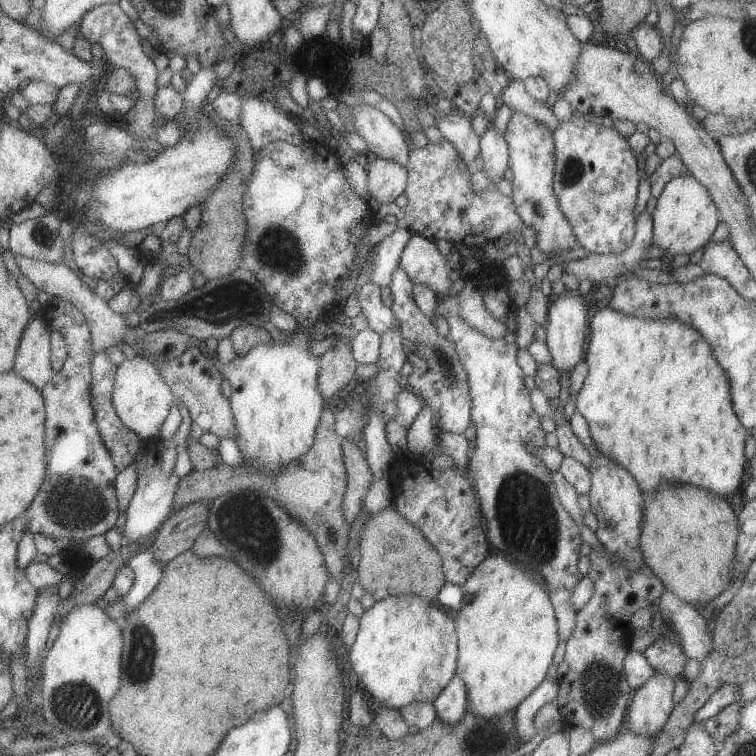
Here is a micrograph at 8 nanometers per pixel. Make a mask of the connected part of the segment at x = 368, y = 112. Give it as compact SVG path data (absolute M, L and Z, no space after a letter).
M350 107L354 113L354 133L358 133L367 142L368 157L378 156L407 168L412 148L406 134L388 116L374 107Z

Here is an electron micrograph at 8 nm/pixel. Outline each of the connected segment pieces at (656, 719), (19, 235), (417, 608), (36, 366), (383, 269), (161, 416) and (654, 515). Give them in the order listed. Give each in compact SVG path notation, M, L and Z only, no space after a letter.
M655 670L655 676L634 694L625 727L635 735L657 737L674 710L674 689L675 679Z
M55 209L45 216L22 223L10 222L8 246L13 255L22 255L47 263L62 263L65 242L61 235L62 222Z
M391 595L390 598L376 601L359 618L357 637L350 647L350 664L359 678L360 687L371 694L371 699L400 711L412 702L433 703L457 674L458 655L455 618L449 610L418 595Z
M32 318L22 333L13 368L40 390L55 373L51 365L51 333L45 319Z
M400 224L400 226L391 235L380 241L372 250L375 255L373 258L374 268L370 274L370 282L374 283L376 286L383 288L385 286L390 286L393 281L393 272L400 267L401 256L403 255L403 250L406 245L411 241L411 236L414 234L407 226Z
M142 355L126 359L117 365L112 393L113 405L120 420L131 431L138 434L146 443L150 438L159 436L159 432L177 399L156 365Z
M662 484L662 490L654 496L646 497L647 503L643 518L642 534L640 537L641 549L645 558L646 566L650 567L652 572L663 582L666 591L672 592L672 594L678 595L683 601L694 605L707 605L718 596L722 594L724 590L730 588L730 584L733 582L733 568L737 558L737 534L739 527L739 520L734 509L730 507L730 504L726 501L726 498L716 496L708 490L702 490L702 488L694 488L694 486L680 486L680 484Z

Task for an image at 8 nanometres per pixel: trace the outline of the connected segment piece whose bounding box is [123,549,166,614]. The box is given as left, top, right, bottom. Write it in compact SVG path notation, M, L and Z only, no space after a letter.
M146 549L128 559L126 565L130 566L135 574L130 592L123 596L128 614L131 610L137 609L150 596L154 587L158 586L166 564L157 559L152 549Z

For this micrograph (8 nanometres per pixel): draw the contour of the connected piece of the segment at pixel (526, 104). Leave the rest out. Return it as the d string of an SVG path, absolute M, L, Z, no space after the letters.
M514 79L510 81L499 96L500 104L506 104L514 113L530 115L534 120L546 125L555 131L560 126L560 121L554 116L552 109L546 102L535 99L525 89L524 80Z

